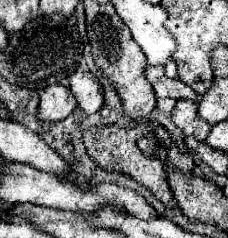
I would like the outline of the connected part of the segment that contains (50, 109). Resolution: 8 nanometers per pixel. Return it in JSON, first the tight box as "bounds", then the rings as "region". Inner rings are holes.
{"bounds":[38,85,76,121],"region":[[[50,85],[40,91],[38,117],[42,121],[62,121],[76,109],[76,97],[66,85]]]}

